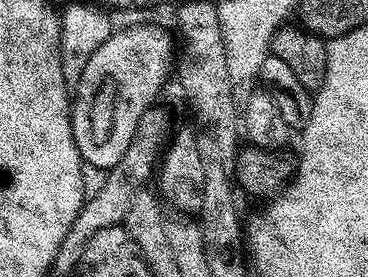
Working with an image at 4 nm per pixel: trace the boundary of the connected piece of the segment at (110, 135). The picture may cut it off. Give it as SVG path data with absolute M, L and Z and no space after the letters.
M137 23L134 27L125 27L122 31L119 29L114 30L112 34L107 37L107 41L103 42L103 45L99 46L99 49L95 49L95 53L91 53L90 60L87 61L86 68L83 69L82 77L75 86L75 98L71 103L71 114L73 117L73 136L77 142L77 148L81 154L82 160L90 167L100 167L102 169L108 169L119 165L119 161L123 157L123 153L127 153L127 145L131 145L131 141L135 137L135 133L139 129L139 121L144 115L150 114L153 102L157 99L157 94L161 91L161 86L165 83L165 78L170 78L171 68L175 63L175 39L172 34L168 35L161 27L156 27L153 23Z

